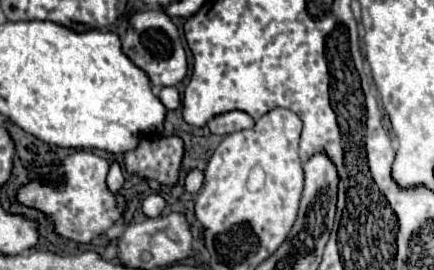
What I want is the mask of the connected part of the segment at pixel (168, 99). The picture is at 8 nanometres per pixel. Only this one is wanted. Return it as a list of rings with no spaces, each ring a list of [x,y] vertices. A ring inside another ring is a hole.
[[[162,88],[162,92],[158,94],[158,98],[162,100],[162,104],[168,110],[176,110],[180,106],[180,94],[176,88]]]

